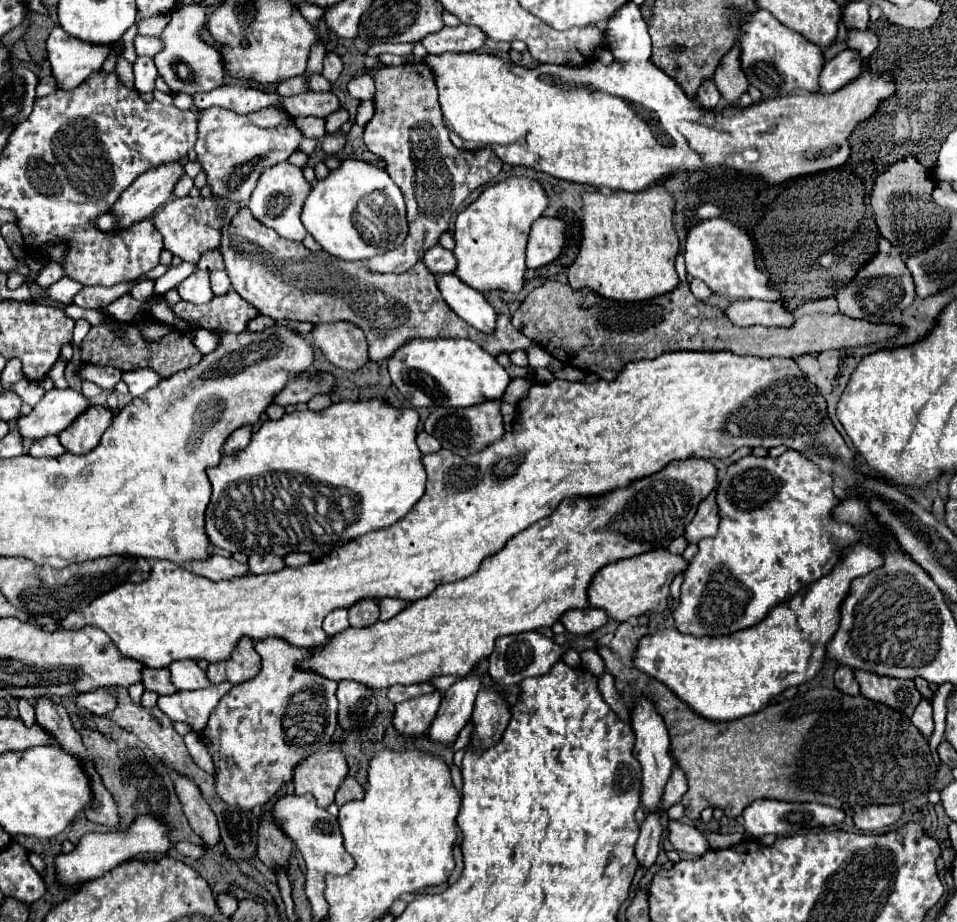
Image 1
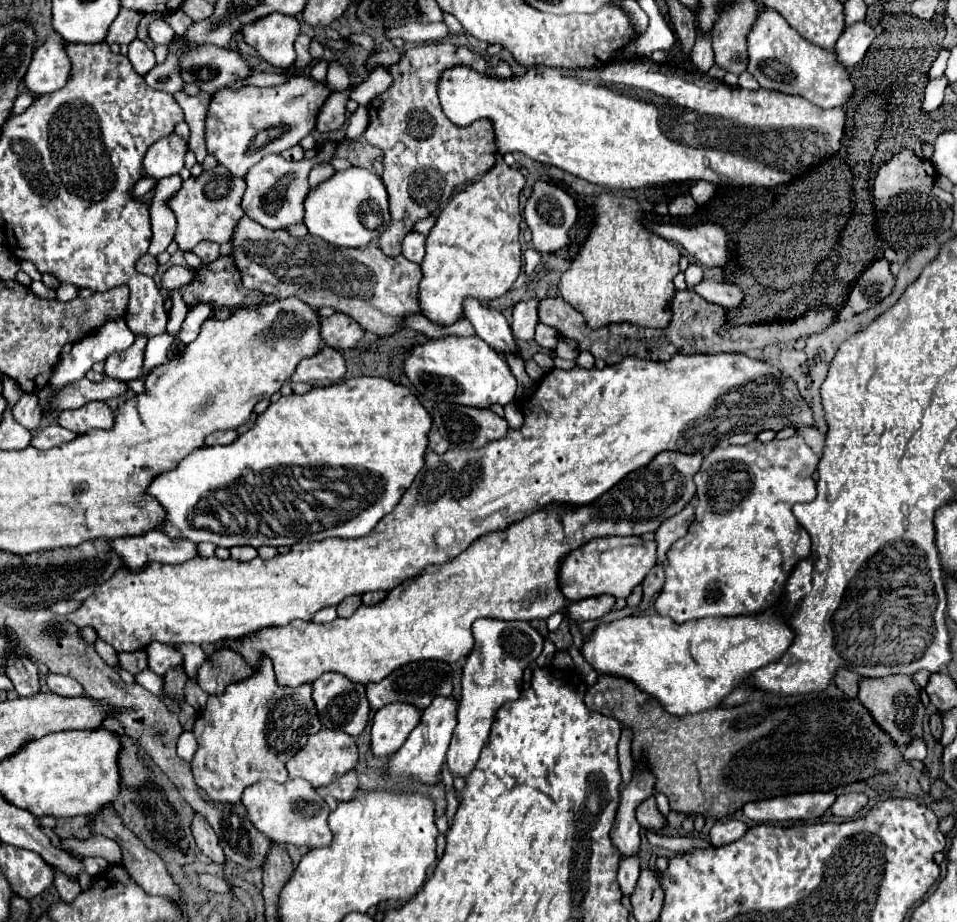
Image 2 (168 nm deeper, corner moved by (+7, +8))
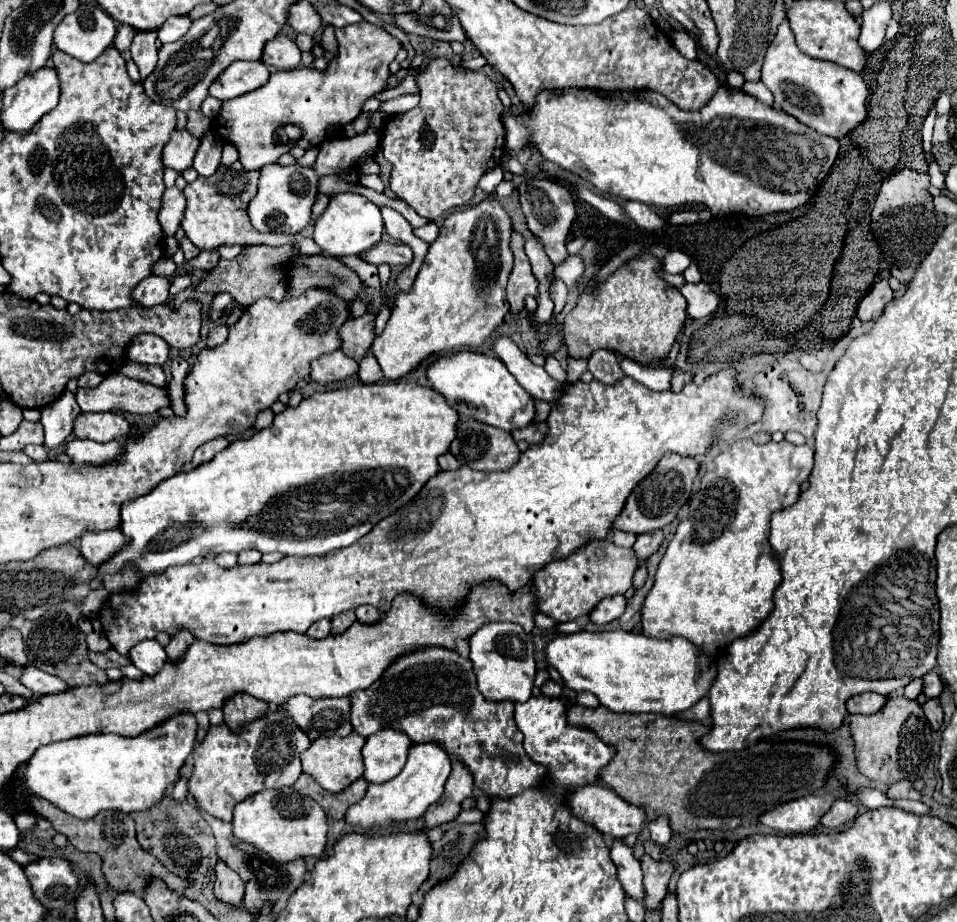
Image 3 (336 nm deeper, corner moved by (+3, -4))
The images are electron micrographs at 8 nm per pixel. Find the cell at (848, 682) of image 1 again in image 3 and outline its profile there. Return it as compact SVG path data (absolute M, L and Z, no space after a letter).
M862 692L862 694L850 696L850 700L846 702L846 710L850 714L874 714L884 706L884 702L886 702L886 696L882 694Z

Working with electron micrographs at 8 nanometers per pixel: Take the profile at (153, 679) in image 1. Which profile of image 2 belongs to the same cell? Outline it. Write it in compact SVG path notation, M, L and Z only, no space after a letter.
M144 650L120 652L120 654L118 654L118 664L120 664L120 668L128 670L130 674L136 674L136 672L140 672L142 668L146 668L146 652L144 652Z

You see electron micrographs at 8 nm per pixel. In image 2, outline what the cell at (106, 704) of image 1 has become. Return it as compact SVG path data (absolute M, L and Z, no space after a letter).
M46 672L46 686L50 688L50 692L60 694L60 696L78 696L78 694L86 694L84 688L70 676L62 676L62 674L54 674L54 672Z

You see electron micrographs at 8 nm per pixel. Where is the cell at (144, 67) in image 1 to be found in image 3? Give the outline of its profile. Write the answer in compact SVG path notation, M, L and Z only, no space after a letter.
M138 32L130 46L132 60L136 62L142 80L146 80L146 76L150 76L150 72L156 68L156 60L158 60L158 50L154 46L156 38L158 38L156 32Z

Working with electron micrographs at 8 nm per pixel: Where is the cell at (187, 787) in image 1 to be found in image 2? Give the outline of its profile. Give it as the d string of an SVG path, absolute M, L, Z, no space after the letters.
M196 816L196 818L194 818L194 824L192 824L192 832L194 832L194 838L196 838L198 848L200 848L214 864L226 864L224 852L222 852L222 848L218 846L218 836L216 836L214 830L206 824L206 820L202 820L200 816Z

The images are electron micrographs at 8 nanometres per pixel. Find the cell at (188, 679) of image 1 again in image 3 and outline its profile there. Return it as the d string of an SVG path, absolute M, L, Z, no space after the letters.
M144 640L130 650L130 660L146 676L156 676L168 658L164 648L156 640Z

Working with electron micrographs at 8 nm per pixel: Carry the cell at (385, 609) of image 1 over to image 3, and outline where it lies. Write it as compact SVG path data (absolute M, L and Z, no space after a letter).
M360 606L360 608L356 608L356 618L360 622L364 622L364 624L378 622L380 616L382 616L382 612L378 608L374 608L374 606Z

